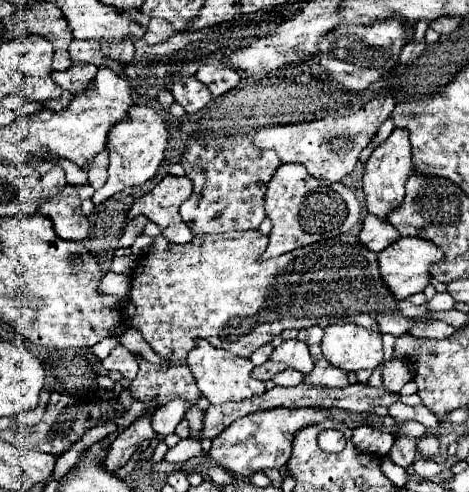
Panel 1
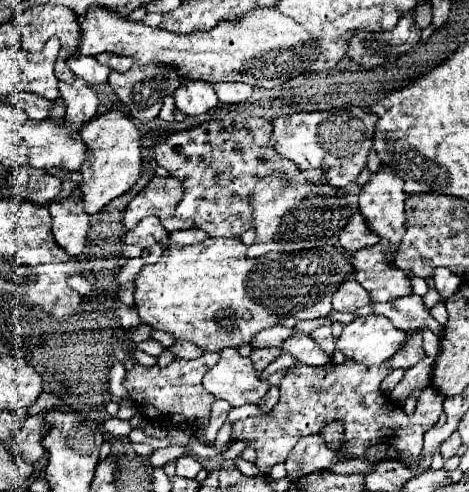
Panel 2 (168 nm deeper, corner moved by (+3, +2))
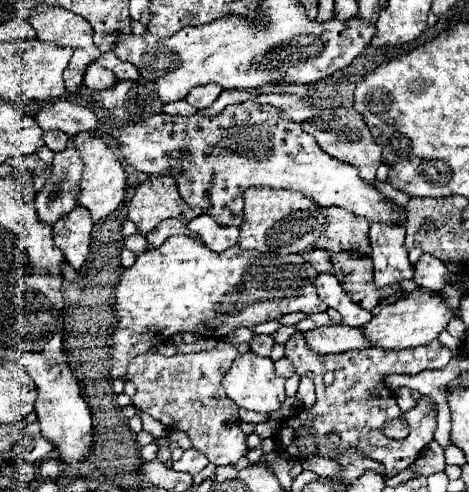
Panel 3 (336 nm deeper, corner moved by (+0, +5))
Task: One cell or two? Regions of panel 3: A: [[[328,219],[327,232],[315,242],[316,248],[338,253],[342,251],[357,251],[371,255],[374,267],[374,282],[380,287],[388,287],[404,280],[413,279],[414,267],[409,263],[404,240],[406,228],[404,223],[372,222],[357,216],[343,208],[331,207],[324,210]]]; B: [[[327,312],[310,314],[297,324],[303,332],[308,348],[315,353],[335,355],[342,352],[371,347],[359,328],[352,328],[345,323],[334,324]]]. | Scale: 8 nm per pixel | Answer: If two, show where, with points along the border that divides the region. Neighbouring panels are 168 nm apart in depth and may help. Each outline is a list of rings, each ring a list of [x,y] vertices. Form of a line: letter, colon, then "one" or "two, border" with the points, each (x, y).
A: two, border (370, 223), (367, 232), (367, 239), (371, 248), (370, 254)
B: two, border (333, 324), (320, 325), (303, 332)

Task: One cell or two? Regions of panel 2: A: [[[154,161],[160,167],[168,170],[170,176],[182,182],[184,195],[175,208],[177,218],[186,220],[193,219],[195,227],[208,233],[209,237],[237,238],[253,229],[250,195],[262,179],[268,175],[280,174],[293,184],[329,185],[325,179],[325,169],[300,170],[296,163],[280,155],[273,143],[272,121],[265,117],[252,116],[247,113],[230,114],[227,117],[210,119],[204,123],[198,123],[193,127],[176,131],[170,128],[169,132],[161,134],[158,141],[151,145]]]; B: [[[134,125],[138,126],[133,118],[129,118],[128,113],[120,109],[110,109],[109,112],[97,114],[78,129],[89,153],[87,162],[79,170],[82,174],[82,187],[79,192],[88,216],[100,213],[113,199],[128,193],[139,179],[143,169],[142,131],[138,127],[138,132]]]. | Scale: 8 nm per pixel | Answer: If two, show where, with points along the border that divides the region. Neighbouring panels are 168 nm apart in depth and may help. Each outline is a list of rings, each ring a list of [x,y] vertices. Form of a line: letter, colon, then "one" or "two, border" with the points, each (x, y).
A: one
B: one

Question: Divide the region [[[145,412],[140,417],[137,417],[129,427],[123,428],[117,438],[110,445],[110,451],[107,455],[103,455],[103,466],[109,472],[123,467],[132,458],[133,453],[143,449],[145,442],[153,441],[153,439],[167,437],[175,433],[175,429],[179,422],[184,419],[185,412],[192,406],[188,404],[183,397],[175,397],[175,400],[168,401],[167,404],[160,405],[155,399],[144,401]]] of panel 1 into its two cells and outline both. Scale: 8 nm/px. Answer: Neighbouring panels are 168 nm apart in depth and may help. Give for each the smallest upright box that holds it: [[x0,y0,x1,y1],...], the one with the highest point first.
[[153,396,192,438],[103,399,160,472]]

